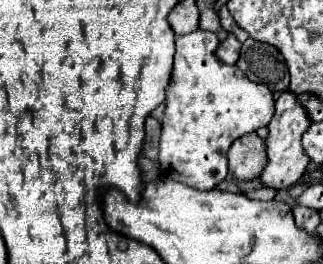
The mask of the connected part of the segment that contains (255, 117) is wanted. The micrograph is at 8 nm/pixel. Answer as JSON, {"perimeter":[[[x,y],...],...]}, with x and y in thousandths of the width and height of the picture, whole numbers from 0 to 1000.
{"perimeter":[[[601,117],[545,148],[545,216],[539,216],[539,269],[520,314],[514,352],[514,413],[502,458],[502,519],[495,519],[495,633],[514,663],[539,670],[545,686],[588,701],[601,716],[663,716],[687,693],[706,663],[700,580],[712,549],[817,473],[836,466],[848,436],[848,367],[842,345],[817,314],[774,307],[737,254],[700,246],[669,216],[669,186],[681,148],[656,117]]]}

